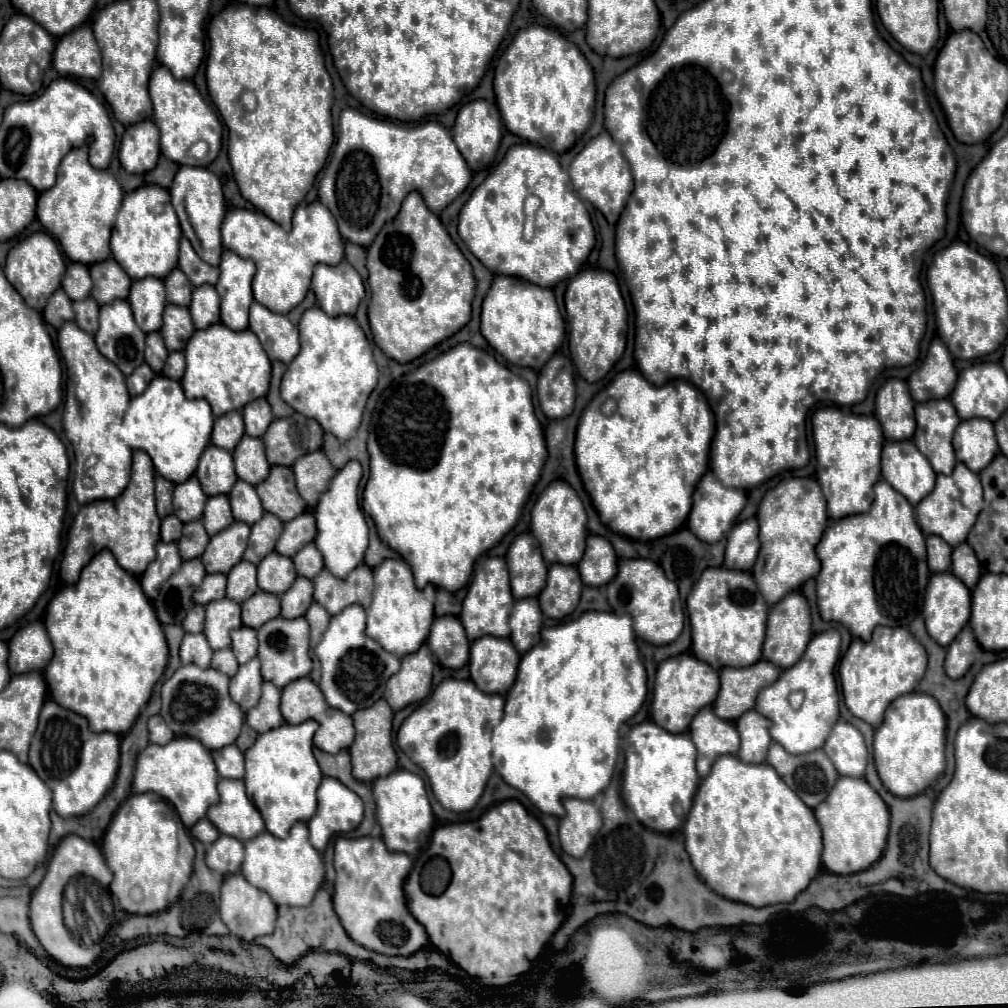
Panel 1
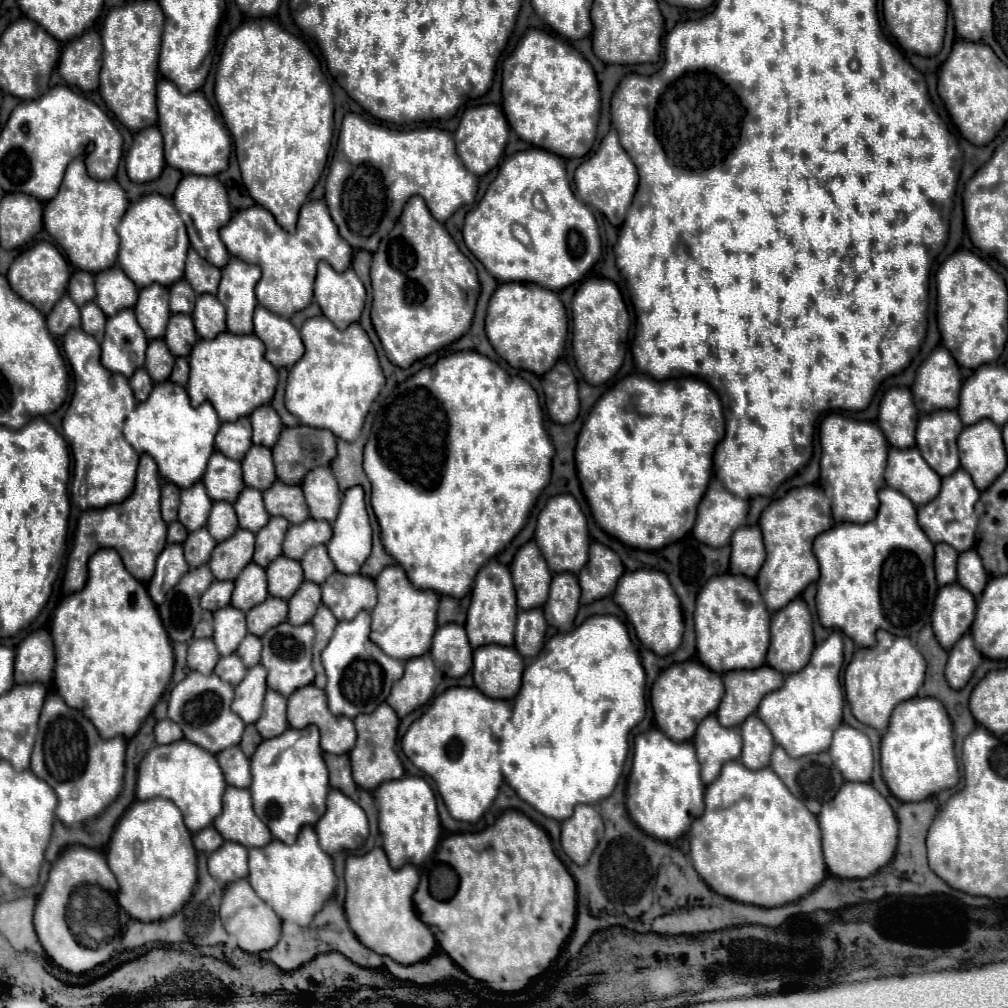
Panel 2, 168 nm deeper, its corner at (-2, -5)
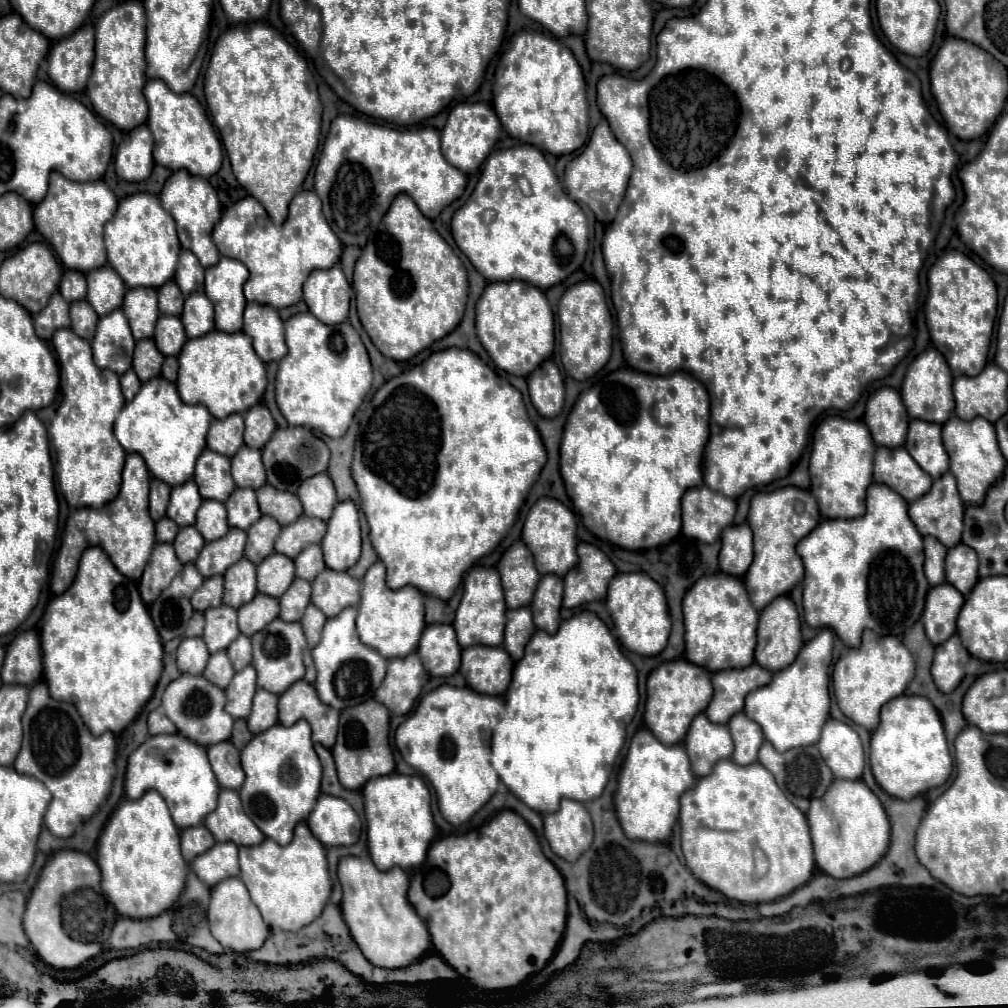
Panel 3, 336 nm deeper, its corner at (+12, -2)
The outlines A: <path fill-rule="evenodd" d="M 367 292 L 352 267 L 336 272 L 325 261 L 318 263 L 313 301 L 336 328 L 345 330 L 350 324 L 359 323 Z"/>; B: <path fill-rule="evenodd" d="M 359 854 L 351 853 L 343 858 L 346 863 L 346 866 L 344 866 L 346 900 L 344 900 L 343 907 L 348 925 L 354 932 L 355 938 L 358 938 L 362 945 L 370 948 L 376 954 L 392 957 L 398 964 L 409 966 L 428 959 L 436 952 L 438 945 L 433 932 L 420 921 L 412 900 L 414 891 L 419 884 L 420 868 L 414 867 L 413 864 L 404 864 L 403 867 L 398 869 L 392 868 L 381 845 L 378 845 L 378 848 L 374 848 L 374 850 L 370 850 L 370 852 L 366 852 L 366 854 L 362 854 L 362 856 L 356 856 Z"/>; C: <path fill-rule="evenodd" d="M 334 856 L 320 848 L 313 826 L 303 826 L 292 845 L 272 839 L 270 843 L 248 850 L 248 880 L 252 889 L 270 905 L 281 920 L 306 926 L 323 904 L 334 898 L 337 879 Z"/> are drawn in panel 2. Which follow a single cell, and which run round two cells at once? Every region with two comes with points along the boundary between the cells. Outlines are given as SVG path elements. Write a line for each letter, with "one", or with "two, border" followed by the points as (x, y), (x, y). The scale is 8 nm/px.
A: one
B: one
C: one

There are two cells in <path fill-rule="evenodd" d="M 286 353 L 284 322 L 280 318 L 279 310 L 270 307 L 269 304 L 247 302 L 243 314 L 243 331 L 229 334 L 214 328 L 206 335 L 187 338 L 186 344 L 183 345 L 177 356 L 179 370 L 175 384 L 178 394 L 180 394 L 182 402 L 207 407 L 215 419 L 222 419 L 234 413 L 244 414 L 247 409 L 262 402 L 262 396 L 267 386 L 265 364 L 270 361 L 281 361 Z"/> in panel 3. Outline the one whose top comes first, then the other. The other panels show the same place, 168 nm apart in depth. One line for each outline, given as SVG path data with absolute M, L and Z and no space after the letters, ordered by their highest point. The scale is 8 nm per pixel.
M247 302L243 314L243 332L252 338L254 350L264 364L279 362L286 355L284 322L279 310L269 304Z
M214 328L206 335L187 338L186 344L183 345L177 358L179 370L175 384L182 402L204 405L215 419L222 419L234 413L244 414L247 409L253 408L253 405L262 402L262 396L267 386L267 367L262 358L256 354L252 338L246 336L246 333L243 331L229 334L217 331Z

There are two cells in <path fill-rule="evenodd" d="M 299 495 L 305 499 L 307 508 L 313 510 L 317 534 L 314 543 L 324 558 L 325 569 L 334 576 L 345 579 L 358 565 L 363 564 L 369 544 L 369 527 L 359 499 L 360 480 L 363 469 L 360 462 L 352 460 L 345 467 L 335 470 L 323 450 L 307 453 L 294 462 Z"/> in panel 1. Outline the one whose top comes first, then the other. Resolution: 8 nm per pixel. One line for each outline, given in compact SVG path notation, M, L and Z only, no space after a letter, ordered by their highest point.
M323 450L307 453L291 466L299 495L305 499L308 509L315 510L318 500L328 490L330 480L336 476L337 470L330 464Z
M352 460L346 463L343 469L337 470L336 476L330 480L328 490L321 495L318 500L318 505L313 510L316 518L317 534L314 538L314 543L318 550L322 553L324 558L325 569L328 569L334 576L345 579L358 565L363 564L366 548L369 544L369 527L367 524L367 518L365 512L361 508L361 502L359 499L359 488L360 480L362 479L362 467L360 462Z

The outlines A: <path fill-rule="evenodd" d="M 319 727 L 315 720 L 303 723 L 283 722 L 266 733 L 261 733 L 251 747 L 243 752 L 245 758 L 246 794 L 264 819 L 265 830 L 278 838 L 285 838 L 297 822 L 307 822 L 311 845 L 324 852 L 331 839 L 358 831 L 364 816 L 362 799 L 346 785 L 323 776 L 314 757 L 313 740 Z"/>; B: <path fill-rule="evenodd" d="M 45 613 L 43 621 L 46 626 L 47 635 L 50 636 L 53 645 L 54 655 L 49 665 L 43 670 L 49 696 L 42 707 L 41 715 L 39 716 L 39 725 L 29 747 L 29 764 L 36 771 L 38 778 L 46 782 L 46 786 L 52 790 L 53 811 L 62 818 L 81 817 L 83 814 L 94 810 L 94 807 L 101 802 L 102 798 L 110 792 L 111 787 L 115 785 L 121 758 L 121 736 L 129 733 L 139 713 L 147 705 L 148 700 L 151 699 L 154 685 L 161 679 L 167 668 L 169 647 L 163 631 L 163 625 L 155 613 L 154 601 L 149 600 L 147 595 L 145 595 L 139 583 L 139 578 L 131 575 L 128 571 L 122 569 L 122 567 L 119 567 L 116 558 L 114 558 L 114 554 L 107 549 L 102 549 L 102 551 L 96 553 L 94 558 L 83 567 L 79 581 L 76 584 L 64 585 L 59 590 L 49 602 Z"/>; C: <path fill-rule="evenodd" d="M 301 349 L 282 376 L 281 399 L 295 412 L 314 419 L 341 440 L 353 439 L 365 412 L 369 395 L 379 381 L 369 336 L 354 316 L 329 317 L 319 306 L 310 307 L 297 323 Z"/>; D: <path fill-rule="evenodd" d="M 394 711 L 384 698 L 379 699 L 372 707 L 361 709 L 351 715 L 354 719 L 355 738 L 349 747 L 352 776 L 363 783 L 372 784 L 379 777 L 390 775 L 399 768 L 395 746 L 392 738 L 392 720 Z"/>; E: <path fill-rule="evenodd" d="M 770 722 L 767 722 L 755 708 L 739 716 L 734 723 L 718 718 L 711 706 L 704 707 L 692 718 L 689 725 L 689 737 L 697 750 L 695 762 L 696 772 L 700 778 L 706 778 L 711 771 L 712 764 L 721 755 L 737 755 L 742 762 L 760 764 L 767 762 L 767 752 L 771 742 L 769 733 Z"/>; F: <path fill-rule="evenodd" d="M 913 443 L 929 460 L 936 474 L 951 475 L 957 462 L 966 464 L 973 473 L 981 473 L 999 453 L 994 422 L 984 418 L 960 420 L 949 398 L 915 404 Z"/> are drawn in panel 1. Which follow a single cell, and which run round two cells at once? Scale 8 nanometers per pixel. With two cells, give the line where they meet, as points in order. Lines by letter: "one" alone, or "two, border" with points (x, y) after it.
A: two, border (323, 776), (316, 790), (316, 809), (307, 822)
B: two, border (49, 695), (61, 706), (80, 714), (92, 731), (109, 731), (120, 736)
C: one
D: one
E: two, border (734, 723), (739, 734), (737, 754)
F: two, border (961, 420), (954, 428), (951, 438), (951, 444), (957, 461)

